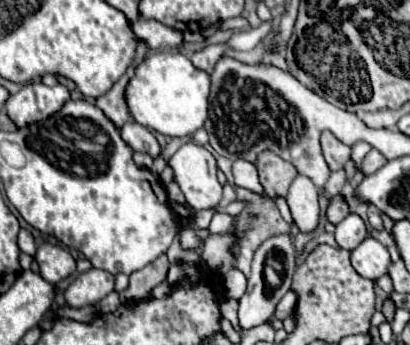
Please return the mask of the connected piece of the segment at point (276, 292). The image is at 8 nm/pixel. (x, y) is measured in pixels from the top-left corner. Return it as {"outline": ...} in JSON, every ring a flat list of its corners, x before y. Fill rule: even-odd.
{"outline":[[292,229,290,233,280,233,280,235,272,235,270,239,266,239,254,253,254,261,252,261,252,275,248,277,248,289,244,293,244,297,240,299,240,309,238,309,238,317,240,317,240,325,244,329,252,329,260,323,264,323,266,319,270,319,274,315,274,307,278,305,278,301,286,295,286,291,292,285,292,275,296,271,296,249,294,249,294,237,296,237,296,229]]}

